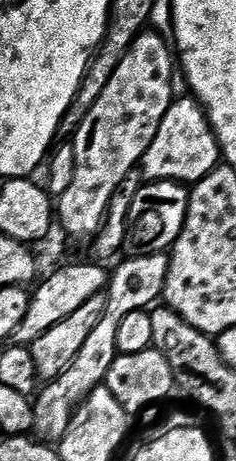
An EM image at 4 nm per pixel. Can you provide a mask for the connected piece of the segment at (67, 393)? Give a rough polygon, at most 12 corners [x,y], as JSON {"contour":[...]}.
{"contour":[[166,254],[110,272],[105,313],[69,369],[34,396],[40,440],[58,444],[76,407],[106,384],[117,332],[163,298]]}

